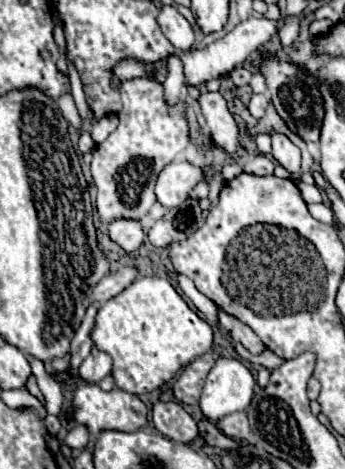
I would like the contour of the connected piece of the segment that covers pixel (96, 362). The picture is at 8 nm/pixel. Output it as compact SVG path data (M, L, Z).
M94 348L80 366L80 378L98 384L104 376L110 374L110 370L112 370L112 358L106 352Z

